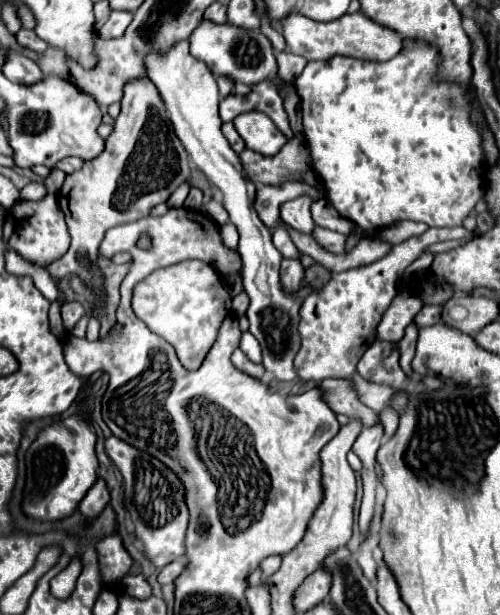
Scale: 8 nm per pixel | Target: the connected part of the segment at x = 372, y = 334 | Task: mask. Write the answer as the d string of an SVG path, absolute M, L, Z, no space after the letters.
M464 227L428 229L422 235L406 239L404 243L392 247L392 251L386 257L370 265L334 273L330 283L326 283L320 293L310 293L302 307L302 349L296 355L298 377L302 381L320 381L326 377L352 379L356 363L376 339L376 327L380 325L384 311L390 307L392 297L396 297L400 291L400 281L406 267L412 261L416 261L428 245L450 239L466 239L468 235L472 233L468 233Z

